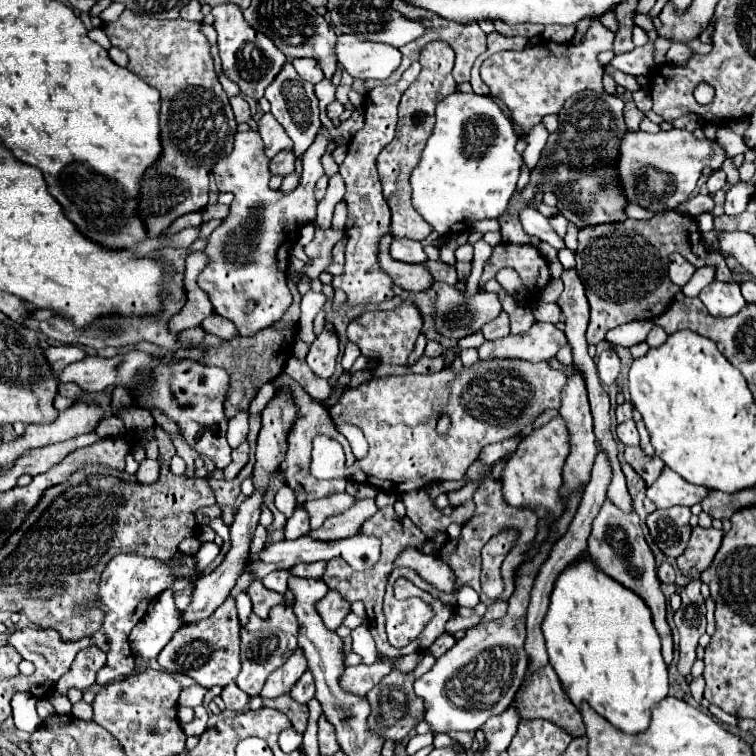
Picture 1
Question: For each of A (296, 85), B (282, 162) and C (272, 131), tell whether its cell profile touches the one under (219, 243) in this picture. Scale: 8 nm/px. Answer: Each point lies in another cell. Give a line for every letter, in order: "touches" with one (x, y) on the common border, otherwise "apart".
A: touches (310, 145)
B: touches (269, 167)
C: touches (263, 142)

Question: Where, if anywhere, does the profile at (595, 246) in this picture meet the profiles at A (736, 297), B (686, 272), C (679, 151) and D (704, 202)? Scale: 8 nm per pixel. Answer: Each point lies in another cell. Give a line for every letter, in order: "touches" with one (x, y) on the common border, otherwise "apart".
A: touches (724, 281)
B: touches (668, 262)
C: touches (666, 212)
D: touches (685, 213)

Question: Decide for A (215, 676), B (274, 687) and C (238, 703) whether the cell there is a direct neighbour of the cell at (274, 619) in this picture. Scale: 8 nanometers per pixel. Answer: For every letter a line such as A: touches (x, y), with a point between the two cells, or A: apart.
A: touches (239, 654)
B: touches (275, 670)
C: touches (241, 689)

